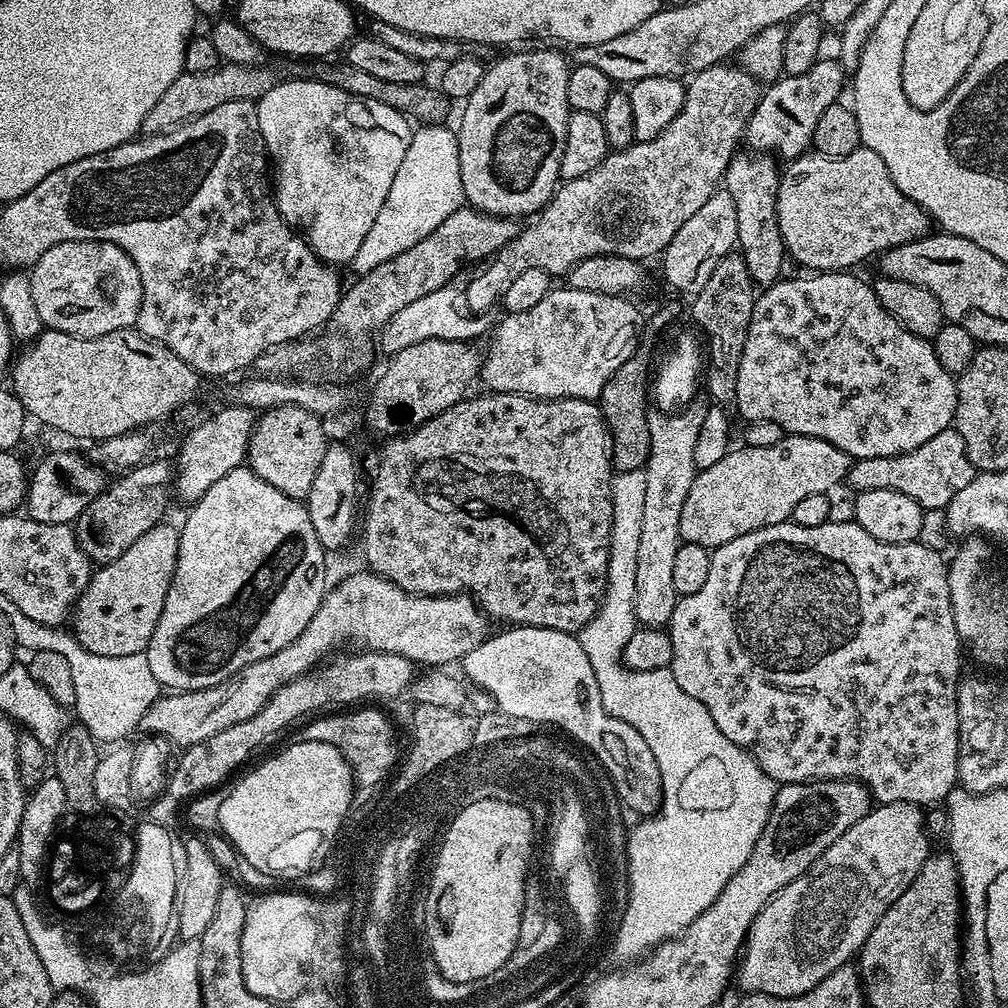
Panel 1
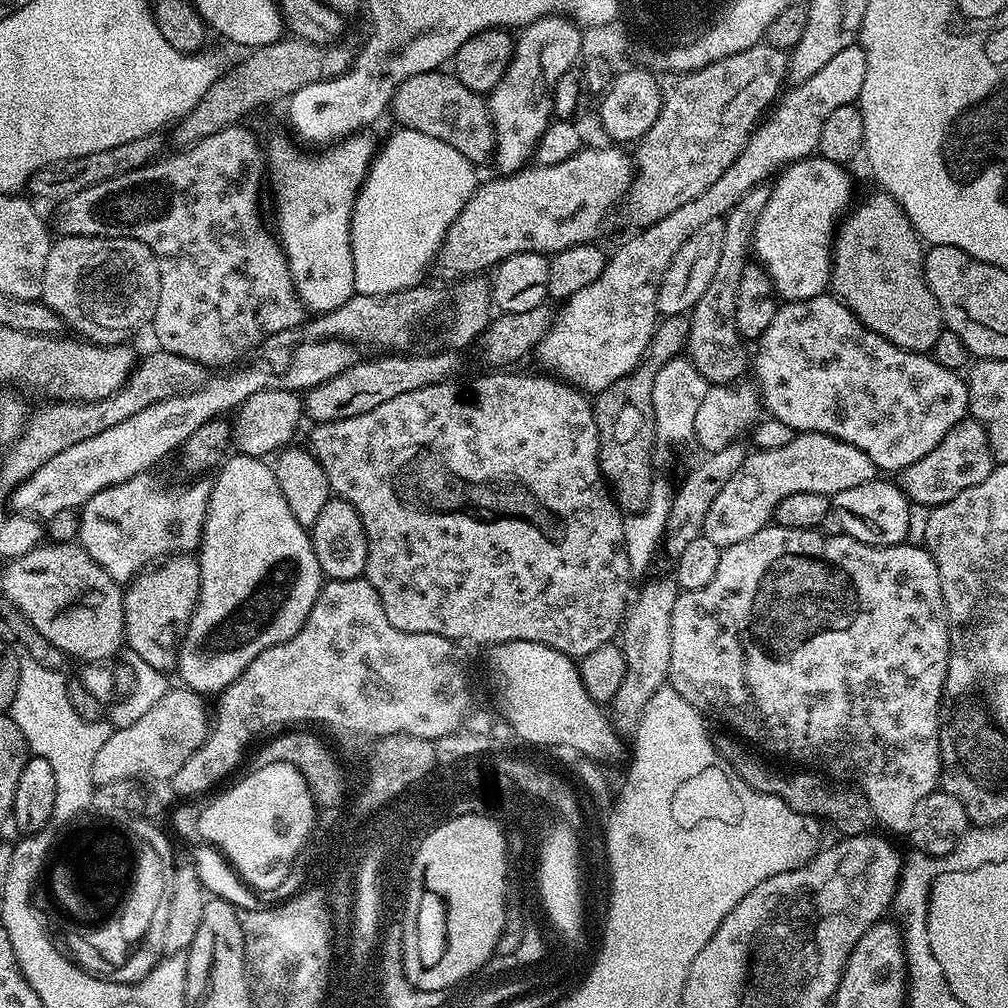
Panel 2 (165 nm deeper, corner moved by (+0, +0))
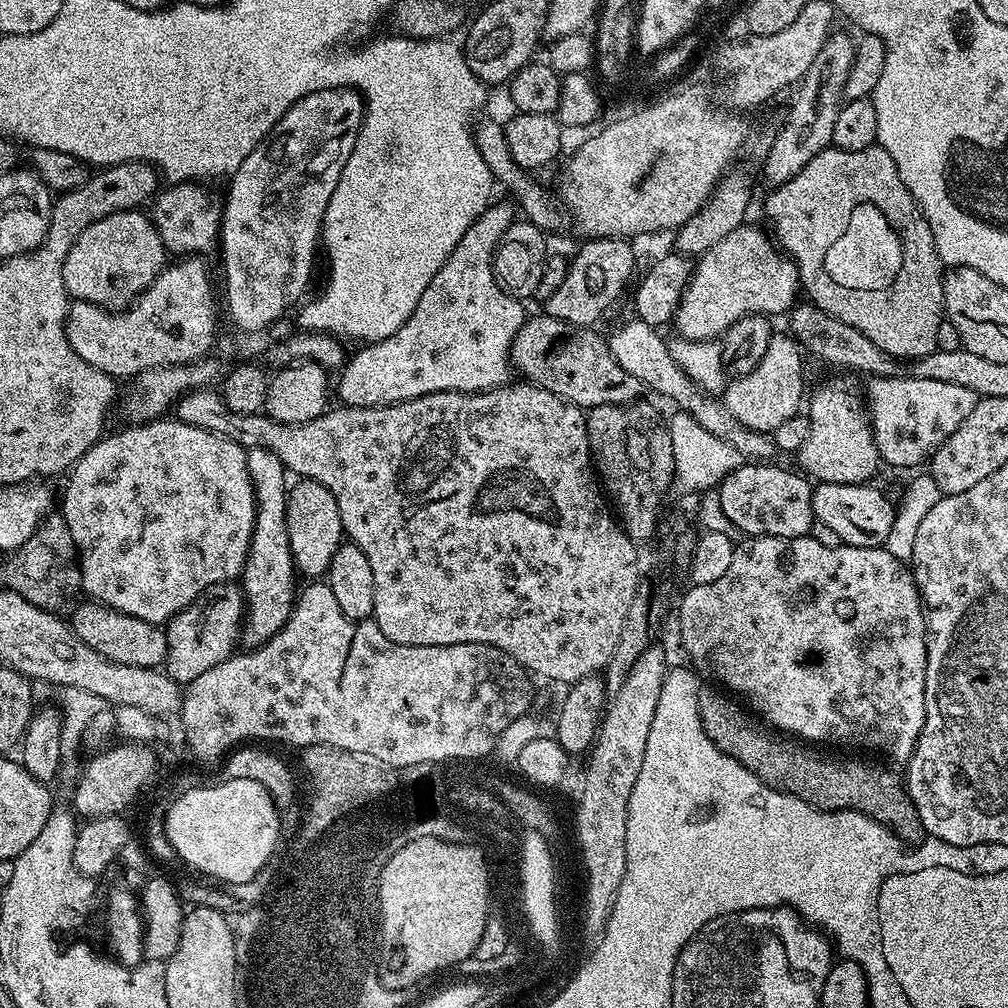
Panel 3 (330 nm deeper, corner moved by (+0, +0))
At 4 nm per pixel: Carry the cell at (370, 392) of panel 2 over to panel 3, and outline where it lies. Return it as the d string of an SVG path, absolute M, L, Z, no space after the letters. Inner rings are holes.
M547 314L529 315L512 343L513 369L521 372L527 383L550 390L550 394L558 394L558 398L585 410L603 404L637 403L643 397L640 395L645 395L644 384L618 366L607 339L592 331L596 330L567 324Z

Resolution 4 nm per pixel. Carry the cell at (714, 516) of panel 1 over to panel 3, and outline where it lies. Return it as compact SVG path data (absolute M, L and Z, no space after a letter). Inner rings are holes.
M828 384L816 393L811 393L812 412L807 413L810 421L810 438L795 453L799 471L821 484L867 484L873 478L876 467L881 467L880 451L874 442L872 424L868 421L866 404L852 392Z

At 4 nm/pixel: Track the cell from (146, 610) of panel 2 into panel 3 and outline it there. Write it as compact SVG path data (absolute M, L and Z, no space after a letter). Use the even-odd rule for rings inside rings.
M236 582L215 584L204 591L188 608L183 608L168 621L168 659L166 671L171 680L186 686L198 674L206 674L218 662L226 662L237 651L236 640L241 639L246 601L241 585Z

